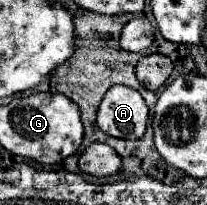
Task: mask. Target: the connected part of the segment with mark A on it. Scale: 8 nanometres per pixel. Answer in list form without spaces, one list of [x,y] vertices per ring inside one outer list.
[[[113,86],[97,110],[97,126],[115,138],[137,140],[145,134],[149,108],[143,96],[129,86]]]

